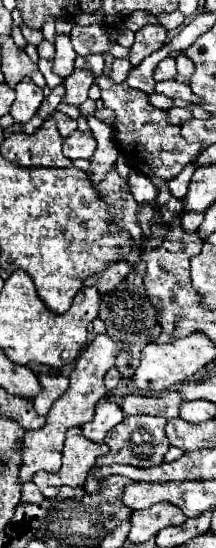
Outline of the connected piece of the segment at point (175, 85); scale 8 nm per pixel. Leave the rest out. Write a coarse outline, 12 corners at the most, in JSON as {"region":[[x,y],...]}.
{"region":[[179,79],[157,83],[155,93],[197,103],[189,85]]}

